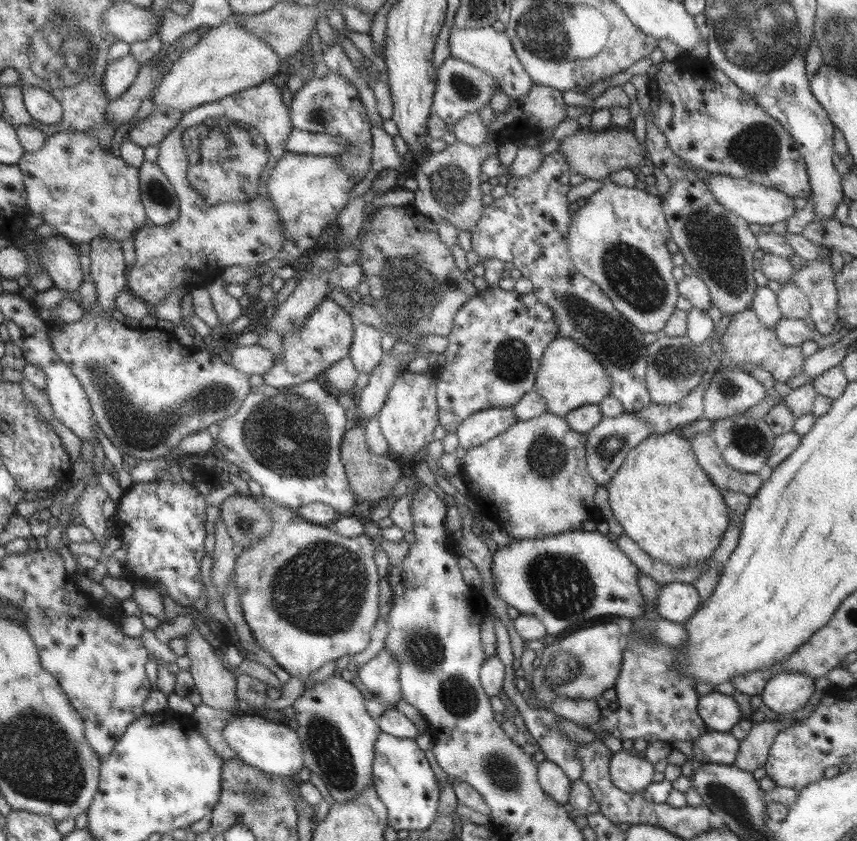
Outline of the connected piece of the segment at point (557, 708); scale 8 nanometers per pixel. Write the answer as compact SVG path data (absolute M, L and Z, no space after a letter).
M557 696L552 706L552 711L581 727L594 724L601 718L601 712L605 712L598 707L597 699L580 700L563 698L563 696Z

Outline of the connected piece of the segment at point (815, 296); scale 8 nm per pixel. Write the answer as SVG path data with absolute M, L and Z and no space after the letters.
M831 257L808 261L804 268L795 272L790 282L794 283L811 304L809 317L815 329L824 336L834 333L836 326L838 293Z

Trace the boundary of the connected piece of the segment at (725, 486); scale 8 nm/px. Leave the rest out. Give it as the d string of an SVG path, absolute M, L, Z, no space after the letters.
M699 432L692 446L698 464L720 491L742 493L752 498L762 487L766 474L742 473L728 466L710 432Z

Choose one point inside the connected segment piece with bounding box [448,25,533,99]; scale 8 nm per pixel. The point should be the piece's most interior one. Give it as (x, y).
(492, 51)

